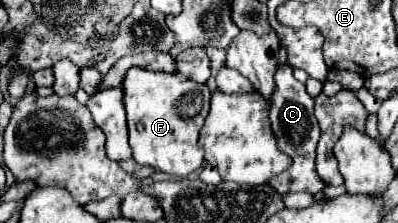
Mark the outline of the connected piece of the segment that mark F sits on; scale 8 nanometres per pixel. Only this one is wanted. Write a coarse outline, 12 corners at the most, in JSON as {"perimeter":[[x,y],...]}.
{"perimeter":[[130,68],[132,158],[186,178],[210,90],[182,74]]}

